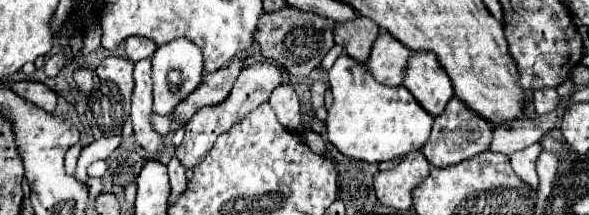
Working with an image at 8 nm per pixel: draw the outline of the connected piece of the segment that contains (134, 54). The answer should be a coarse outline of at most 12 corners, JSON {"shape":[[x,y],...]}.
{"shape":[[128,37],[124,49],[130,61],[152,57],[156,45],[146,37]]}

